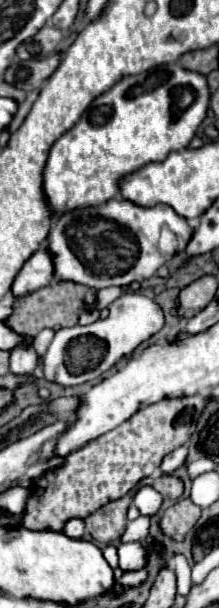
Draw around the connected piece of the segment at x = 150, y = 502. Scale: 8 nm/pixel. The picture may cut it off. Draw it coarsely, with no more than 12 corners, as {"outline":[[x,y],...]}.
{"outline":[[144,486],[136,492],[134,504],[142,516],[154,516],[162,496]]}

